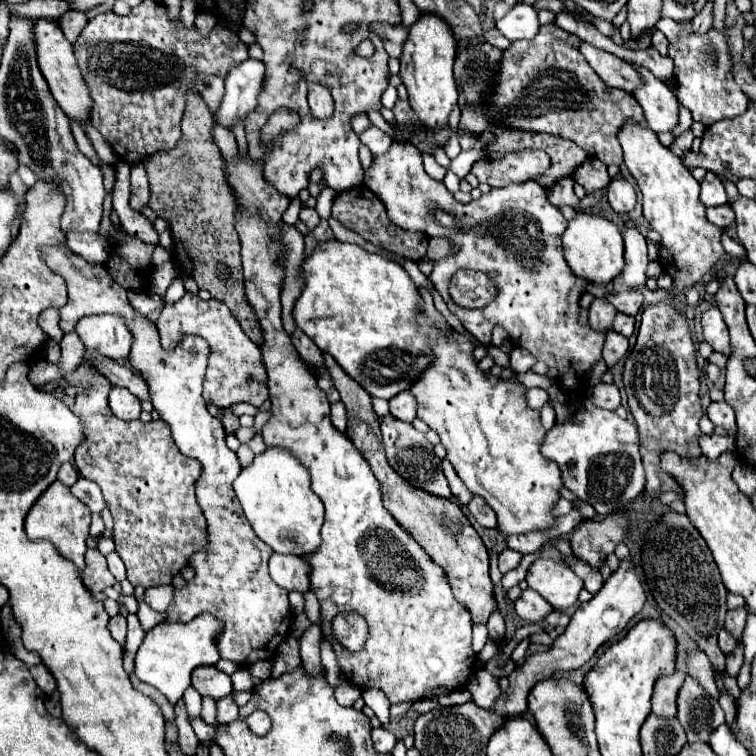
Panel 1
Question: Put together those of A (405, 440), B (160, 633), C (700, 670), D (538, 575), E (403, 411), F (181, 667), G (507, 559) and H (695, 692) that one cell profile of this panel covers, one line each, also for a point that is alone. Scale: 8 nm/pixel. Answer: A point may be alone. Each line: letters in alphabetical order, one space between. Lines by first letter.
A
B F
C
D
E
G
H

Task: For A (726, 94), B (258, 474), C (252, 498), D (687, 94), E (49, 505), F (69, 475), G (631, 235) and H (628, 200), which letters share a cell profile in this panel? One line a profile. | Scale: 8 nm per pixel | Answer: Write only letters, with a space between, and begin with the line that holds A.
A D
B C
E
F
G
H

